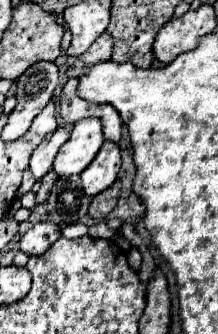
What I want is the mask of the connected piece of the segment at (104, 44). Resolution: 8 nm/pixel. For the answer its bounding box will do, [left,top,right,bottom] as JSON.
[66,32,112,78]

